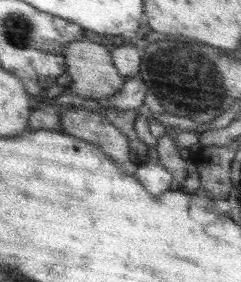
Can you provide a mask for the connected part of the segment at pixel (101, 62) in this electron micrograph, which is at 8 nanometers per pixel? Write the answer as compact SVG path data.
M83 38L72 41L63 47L63 55L67 63L66 73L73 81L68 91L88 99L110 99L123 86L126 78L120 75L120 72L112 63L111 51L106 50L102 45L98 45L96 41Z

